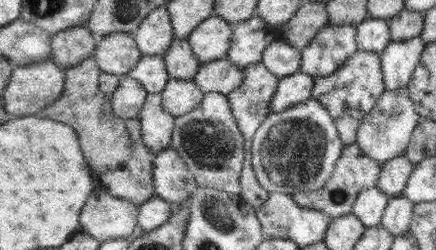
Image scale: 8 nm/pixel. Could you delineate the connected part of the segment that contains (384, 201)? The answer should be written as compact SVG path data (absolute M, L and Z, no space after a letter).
M378 188L361 191L356 199L353 214L361 219L367 229L377 227L382 223L390 198Z

